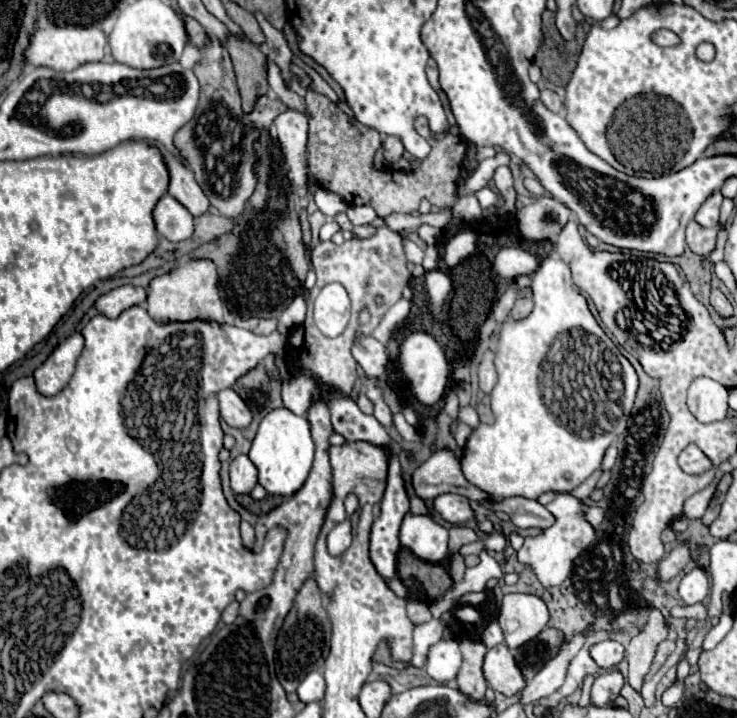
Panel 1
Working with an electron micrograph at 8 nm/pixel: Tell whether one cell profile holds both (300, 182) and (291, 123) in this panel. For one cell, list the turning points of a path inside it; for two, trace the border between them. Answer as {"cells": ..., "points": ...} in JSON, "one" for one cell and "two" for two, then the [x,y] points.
{"cells":"one","points":[[294,153]]}

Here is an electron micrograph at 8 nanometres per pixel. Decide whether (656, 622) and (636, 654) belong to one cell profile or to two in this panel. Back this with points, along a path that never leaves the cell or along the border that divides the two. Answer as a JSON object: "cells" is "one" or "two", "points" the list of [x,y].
{"cells":"one","points":[[644,639]]}

